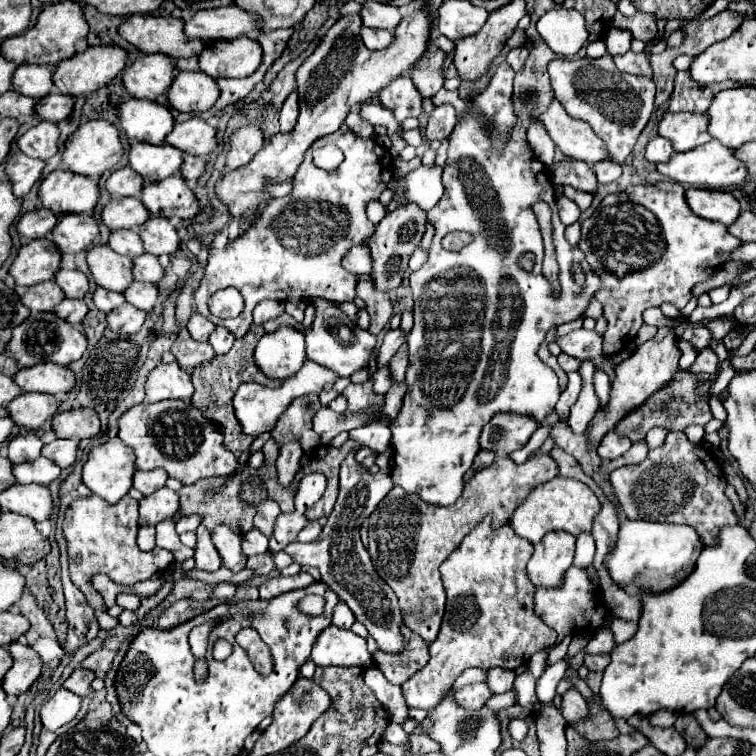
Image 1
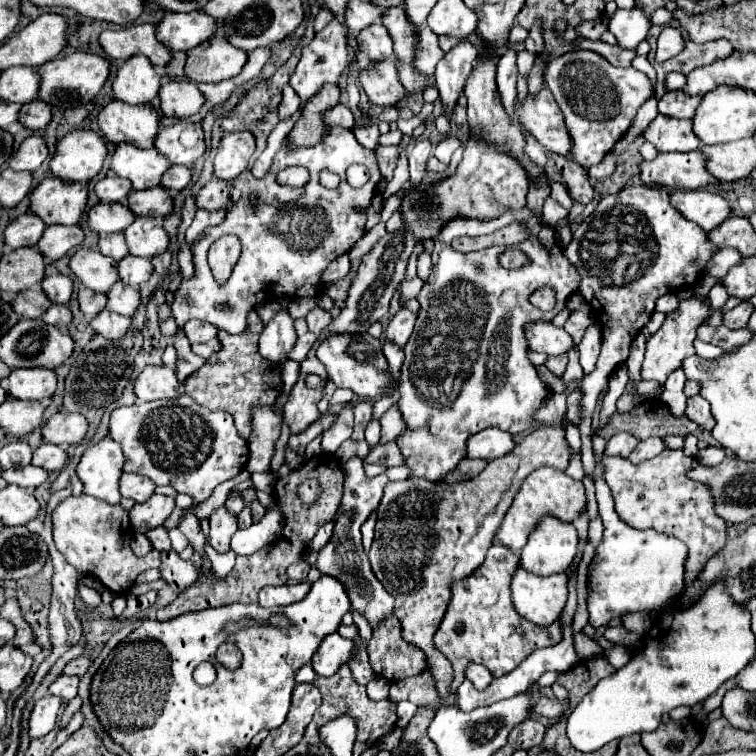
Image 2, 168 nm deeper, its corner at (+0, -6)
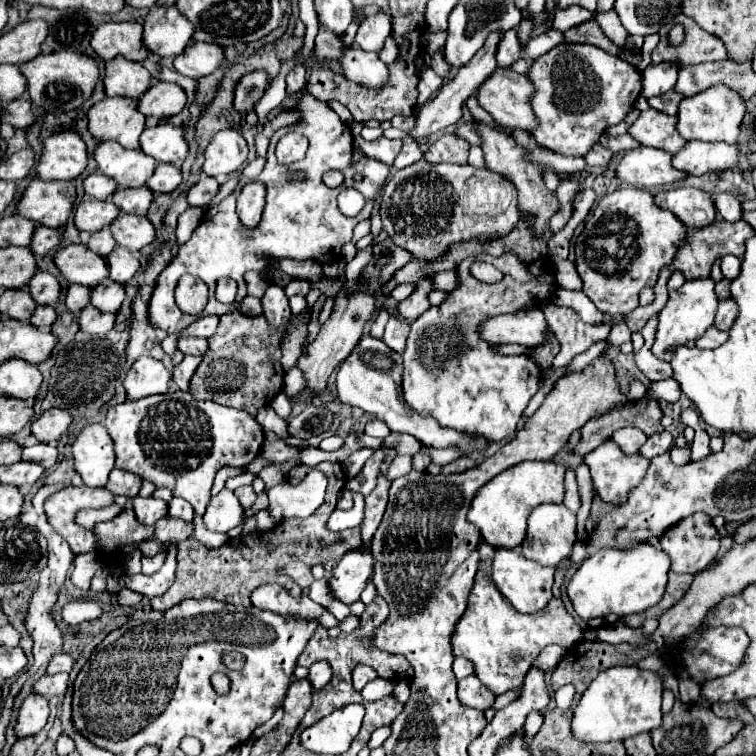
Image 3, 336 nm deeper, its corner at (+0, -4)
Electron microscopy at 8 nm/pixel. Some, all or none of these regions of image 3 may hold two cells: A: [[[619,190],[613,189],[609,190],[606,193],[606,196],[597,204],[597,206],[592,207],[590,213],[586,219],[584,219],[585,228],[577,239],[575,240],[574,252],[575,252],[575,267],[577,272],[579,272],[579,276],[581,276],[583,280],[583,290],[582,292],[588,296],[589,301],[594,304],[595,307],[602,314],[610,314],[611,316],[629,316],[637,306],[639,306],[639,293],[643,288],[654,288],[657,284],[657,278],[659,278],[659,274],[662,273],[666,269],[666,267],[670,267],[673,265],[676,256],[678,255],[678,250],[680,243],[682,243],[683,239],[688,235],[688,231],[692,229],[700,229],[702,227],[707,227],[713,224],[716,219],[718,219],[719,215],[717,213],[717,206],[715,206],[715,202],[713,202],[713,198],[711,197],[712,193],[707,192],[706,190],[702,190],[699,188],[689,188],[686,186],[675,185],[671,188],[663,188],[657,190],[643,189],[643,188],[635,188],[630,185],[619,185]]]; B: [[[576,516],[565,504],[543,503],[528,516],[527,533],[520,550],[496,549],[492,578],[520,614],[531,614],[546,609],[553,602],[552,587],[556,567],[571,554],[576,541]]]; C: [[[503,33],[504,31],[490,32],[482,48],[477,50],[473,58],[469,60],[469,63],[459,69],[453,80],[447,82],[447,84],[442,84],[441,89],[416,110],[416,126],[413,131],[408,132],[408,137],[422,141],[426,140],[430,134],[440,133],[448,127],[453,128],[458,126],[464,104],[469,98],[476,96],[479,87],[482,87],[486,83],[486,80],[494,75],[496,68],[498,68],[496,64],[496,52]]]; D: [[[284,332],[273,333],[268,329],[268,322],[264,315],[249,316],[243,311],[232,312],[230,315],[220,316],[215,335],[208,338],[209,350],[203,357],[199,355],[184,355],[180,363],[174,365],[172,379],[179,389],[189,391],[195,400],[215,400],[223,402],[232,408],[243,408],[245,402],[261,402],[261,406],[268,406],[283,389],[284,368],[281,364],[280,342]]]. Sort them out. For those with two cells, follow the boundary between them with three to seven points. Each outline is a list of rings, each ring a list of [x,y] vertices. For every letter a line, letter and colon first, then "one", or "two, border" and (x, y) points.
A: two, border (656, 192), (654, 201), (661, 207), (669, 210), (689, 229)
B: two, border (520, 549), (528, 559), (540, 565), (554, 568)
C: one
D: two, border (202, 357), (190, 377), (188, 390)

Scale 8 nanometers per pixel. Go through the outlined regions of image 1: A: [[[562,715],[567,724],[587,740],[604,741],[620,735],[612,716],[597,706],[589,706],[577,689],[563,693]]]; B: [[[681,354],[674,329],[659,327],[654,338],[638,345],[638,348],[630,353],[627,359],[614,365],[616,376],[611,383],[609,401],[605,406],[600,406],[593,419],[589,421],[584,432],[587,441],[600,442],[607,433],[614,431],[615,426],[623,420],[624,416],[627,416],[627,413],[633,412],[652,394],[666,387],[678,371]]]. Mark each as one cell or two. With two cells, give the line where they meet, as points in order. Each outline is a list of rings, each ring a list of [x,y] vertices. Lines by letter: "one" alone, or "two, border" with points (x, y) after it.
A: two, border (589, 706), (589, 717), (571, 724)
B: one

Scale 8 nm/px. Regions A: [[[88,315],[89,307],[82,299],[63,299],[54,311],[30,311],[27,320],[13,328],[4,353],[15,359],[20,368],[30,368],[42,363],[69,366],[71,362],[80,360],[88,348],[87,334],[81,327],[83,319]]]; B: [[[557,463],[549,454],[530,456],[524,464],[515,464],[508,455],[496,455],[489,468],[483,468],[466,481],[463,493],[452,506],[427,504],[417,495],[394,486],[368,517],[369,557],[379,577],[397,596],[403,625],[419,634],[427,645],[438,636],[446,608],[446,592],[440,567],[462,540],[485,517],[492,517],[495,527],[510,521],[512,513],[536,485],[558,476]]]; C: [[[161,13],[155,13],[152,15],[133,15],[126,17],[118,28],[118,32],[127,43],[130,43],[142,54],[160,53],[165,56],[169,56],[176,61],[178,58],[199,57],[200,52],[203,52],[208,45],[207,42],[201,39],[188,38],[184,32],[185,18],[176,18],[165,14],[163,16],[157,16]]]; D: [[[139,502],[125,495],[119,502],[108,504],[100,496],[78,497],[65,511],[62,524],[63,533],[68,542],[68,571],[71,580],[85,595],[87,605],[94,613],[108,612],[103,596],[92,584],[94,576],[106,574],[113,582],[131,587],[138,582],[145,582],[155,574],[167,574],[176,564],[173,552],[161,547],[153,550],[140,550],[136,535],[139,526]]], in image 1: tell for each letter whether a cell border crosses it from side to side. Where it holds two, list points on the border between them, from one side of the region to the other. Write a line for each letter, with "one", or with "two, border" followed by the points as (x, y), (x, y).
A: two, border (54, 310), (60, 318), (80, 326)
B: one
C: one
D: one

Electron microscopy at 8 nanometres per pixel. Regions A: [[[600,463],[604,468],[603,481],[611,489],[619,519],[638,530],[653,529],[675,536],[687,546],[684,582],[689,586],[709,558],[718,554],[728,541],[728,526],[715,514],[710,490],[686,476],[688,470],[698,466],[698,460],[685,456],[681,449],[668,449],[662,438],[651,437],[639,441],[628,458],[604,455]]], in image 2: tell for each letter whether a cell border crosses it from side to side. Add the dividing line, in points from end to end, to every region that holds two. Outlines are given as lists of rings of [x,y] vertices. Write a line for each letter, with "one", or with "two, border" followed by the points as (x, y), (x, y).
A: two, border (667, 449), (639, 463), (633, 463), (627, 459)

